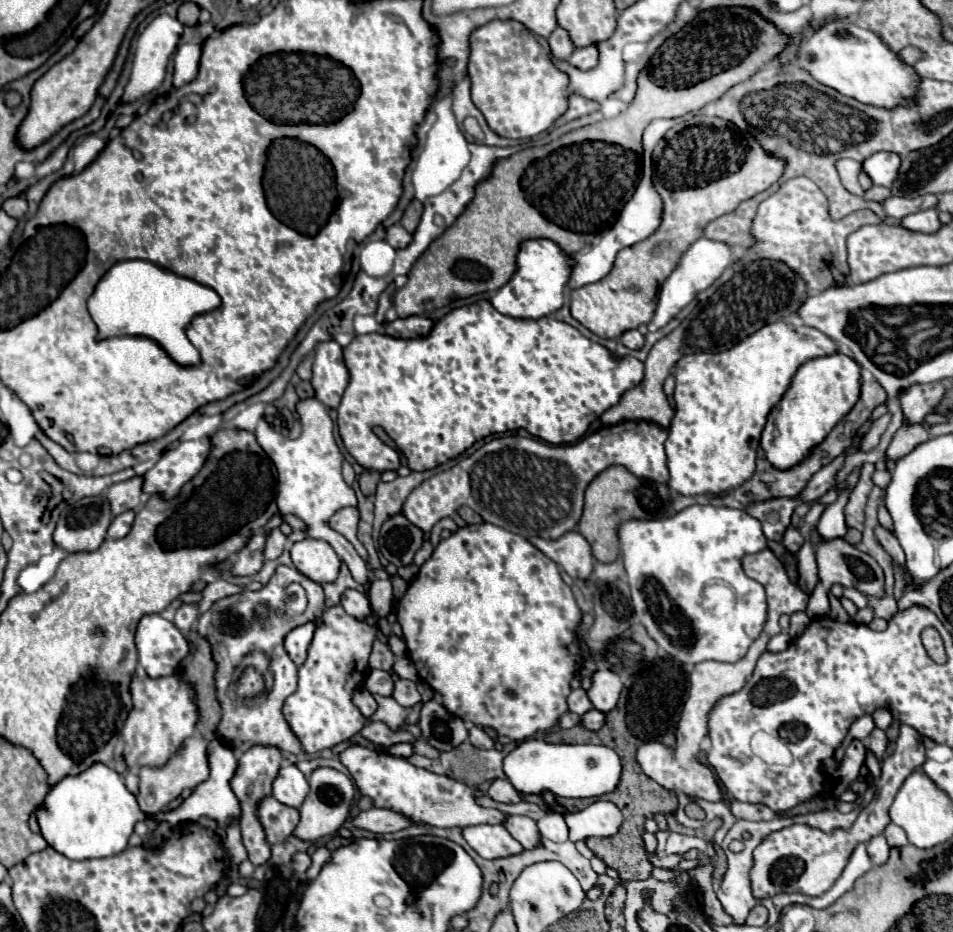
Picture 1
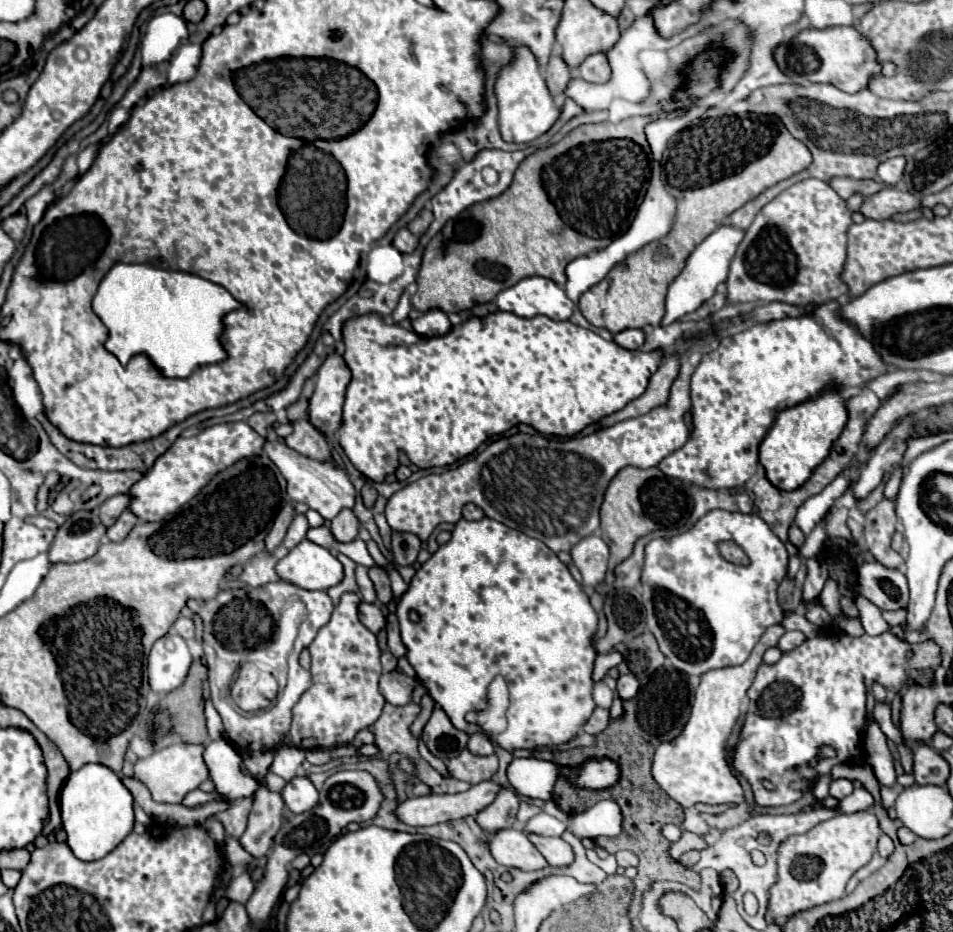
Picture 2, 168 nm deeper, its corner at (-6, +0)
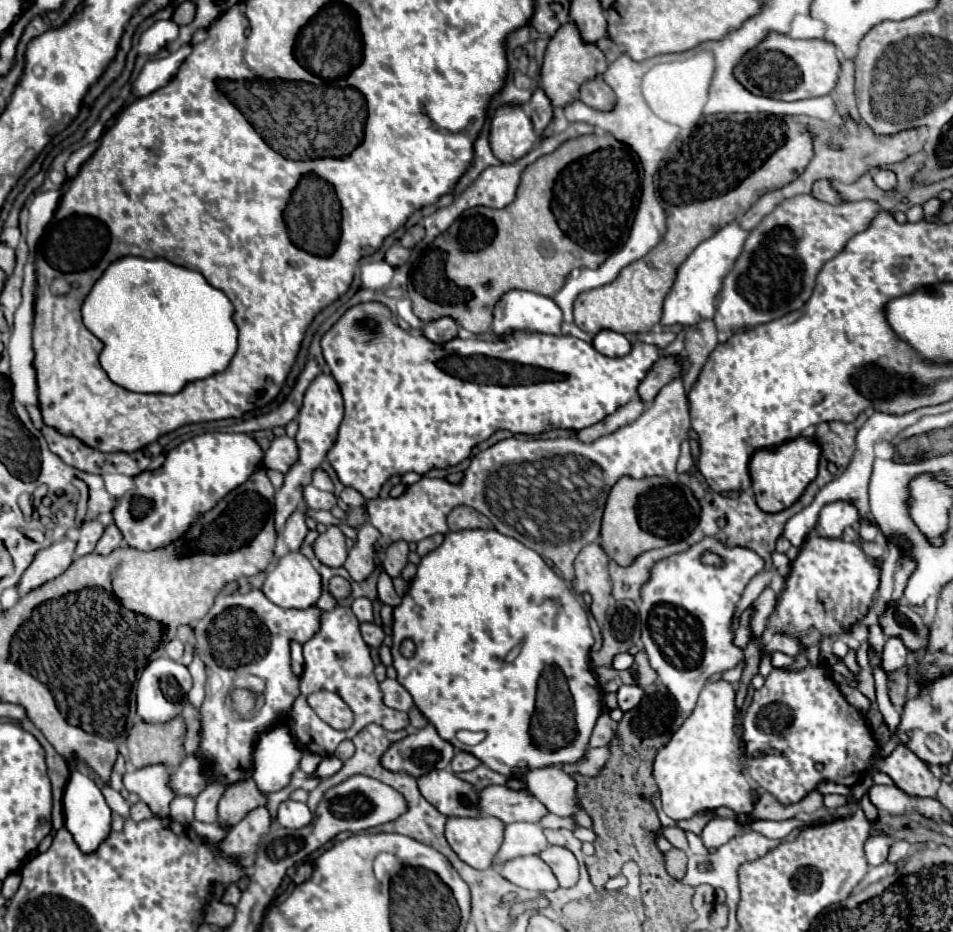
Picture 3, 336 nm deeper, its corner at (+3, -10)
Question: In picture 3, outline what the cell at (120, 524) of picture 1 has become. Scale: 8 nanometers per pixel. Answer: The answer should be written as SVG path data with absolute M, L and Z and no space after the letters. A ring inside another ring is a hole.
M111 523L111 525L105 527L105 533L103 533L103 537L99 539L99 543L97 543L97 547L95 547L95 553L99 553L99 555L109 555L113 549L117 549L117 547L121 547L121 545L123 545L123 535L121 535L121 531L117 529L117 525Z

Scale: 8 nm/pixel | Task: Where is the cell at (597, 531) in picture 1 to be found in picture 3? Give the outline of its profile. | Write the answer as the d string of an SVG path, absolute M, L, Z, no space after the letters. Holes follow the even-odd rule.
M621 477L609 491L603 521L601 521L601 547L617 565L627 567L639 553L665 547L685 539L697 525L699 503L693 499L689 487L673 483L665 477L631 479Z

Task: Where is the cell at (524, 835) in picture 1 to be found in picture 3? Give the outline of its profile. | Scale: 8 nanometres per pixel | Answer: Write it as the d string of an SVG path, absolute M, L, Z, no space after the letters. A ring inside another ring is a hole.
M547 847L539 857L551 867L561 887L573 887L579 877L579 865L575 855L565 847Z

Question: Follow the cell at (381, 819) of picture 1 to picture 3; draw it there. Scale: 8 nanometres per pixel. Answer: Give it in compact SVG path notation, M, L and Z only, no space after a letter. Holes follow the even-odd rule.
M491 785L477 793L481 815L499 817L503 823L529 821L537 823L547 815L547 807L529 791L509 791L505 785Z

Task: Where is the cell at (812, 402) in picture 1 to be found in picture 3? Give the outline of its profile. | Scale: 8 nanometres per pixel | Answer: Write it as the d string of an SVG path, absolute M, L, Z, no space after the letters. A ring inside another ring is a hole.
M805 435L789 439L777 447L755 451L755 455L749 461L749 475L751 481L755 483L753 491L757 505L769 513L777 513L791 507L801 497L805 487L817 477L819 455L821 455L819 443L813 437L805 437Z

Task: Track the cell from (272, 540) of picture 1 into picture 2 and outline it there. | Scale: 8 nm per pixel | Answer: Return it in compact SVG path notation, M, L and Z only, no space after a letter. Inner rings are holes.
M296 515L294 521L292 521L290 527L288 527L288 533L286 533L286 537L284 537L284 545L286 545L288 549L296 547L296 545L306 537L306 531L308 531L308 529L310 529L310 525L308 525L306 515Z

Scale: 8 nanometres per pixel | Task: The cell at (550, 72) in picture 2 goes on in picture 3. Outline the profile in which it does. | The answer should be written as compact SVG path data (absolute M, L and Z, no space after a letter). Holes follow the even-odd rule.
M537 89L531 97L529 103L523 105L525 107L525 113L533 119L533 125L535 125L535 131L541 135L543 129L547 127L547 123L553 119L553 103L551 99L545 95L543 89Z

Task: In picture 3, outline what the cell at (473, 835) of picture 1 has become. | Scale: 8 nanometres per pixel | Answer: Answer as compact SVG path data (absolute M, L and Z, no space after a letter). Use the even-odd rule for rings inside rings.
M523 855L509 859L501 865L499 873L513 885L531 891L553 891L559 887L551 869L537 855Z

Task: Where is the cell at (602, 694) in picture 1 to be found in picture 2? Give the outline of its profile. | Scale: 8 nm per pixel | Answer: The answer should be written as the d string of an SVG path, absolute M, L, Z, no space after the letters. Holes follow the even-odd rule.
M633 673L620 675L616 689L622 699L632 699L640 689L640 682Z

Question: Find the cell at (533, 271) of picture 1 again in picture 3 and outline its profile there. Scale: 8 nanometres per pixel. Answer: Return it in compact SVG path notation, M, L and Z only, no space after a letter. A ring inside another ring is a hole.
M513 289L505 293L493 311L493 331L497 335L517 329L559 335L561 323L563 313L559 305L553 299L533 291Z

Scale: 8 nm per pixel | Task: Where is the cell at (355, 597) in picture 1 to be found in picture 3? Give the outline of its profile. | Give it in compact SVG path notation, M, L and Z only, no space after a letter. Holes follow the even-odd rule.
M361 623L361 635L369 647L379 647L383 641L383 629L375 623Z

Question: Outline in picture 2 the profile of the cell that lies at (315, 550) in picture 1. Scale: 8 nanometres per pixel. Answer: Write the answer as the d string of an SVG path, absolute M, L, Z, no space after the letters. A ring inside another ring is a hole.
M304 539L284 559L278 561L276 573L282 581L308 591L324 591L338 585L344 577L342 563L324 547Z

